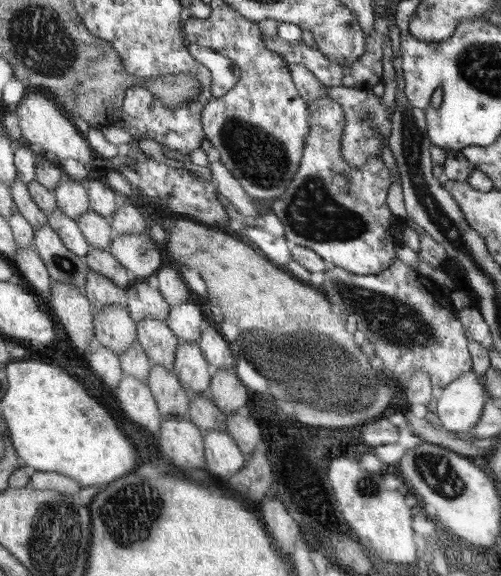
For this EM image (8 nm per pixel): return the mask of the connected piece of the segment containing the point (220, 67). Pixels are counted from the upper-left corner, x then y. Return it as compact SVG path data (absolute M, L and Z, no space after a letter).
M190 44L188 47L194 60L200 62L211 73L211 92L213 98L224 97L226 93L234 89L241 78L238 65L232 63L224 55L218 54L209 48Z

